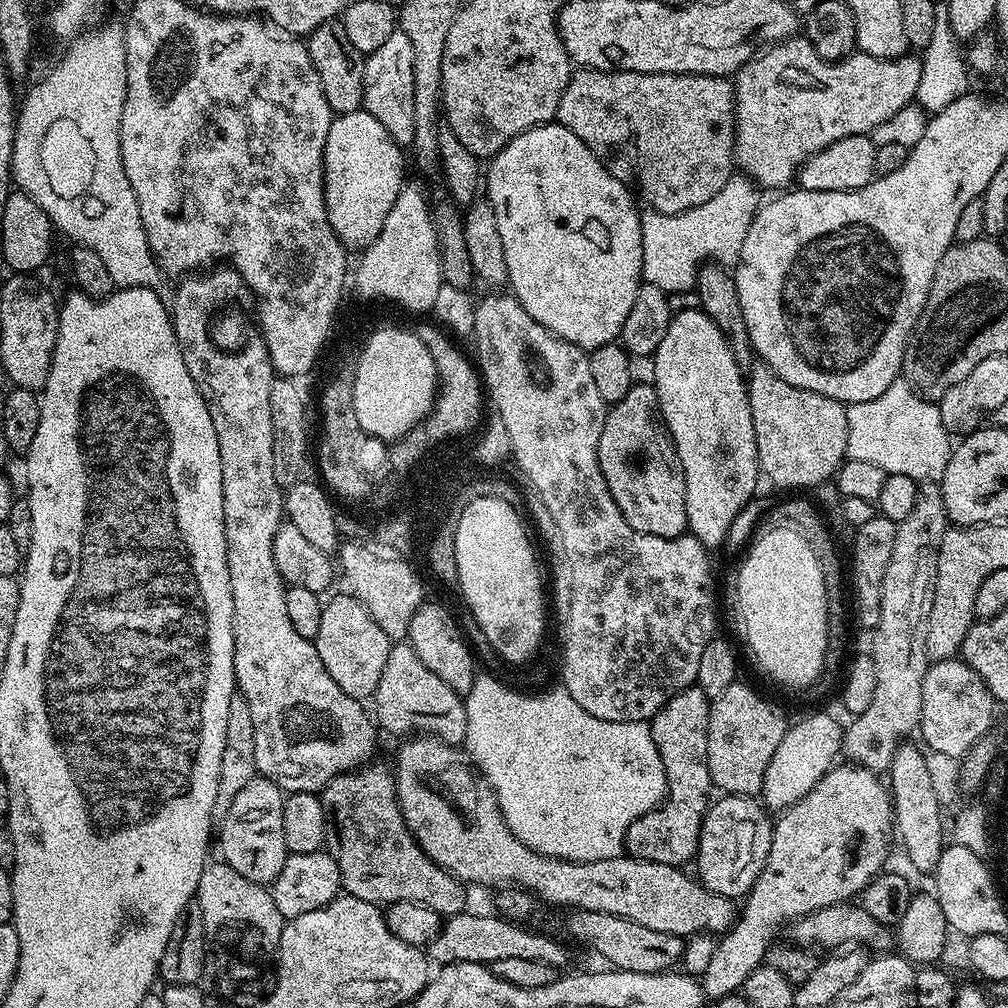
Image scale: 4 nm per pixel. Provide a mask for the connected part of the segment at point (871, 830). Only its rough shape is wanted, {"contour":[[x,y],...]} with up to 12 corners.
{"contour":[[831,768],[773,823],[770,854],[698,978],[737,995],[776,931],[885,867],[889,789]]}

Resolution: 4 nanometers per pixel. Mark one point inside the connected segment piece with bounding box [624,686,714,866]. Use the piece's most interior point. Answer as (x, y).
(669, 834)

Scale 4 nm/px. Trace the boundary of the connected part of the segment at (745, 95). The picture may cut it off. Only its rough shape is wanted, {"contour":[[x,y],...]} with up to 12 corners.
{"contour":[[800,34],[734,74],[735,167],[787,189],[916,99],[922,66]]}

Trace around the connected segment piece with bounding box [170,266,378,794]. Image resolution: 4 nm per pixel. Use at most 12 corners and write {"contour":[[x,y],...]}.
{"contour":[[175,285],[172,329],[214,422],[234,674],[285,794],[373,759],[378,728],[286,614],[274,564],[274,373],[232,356],[252,291]]}

